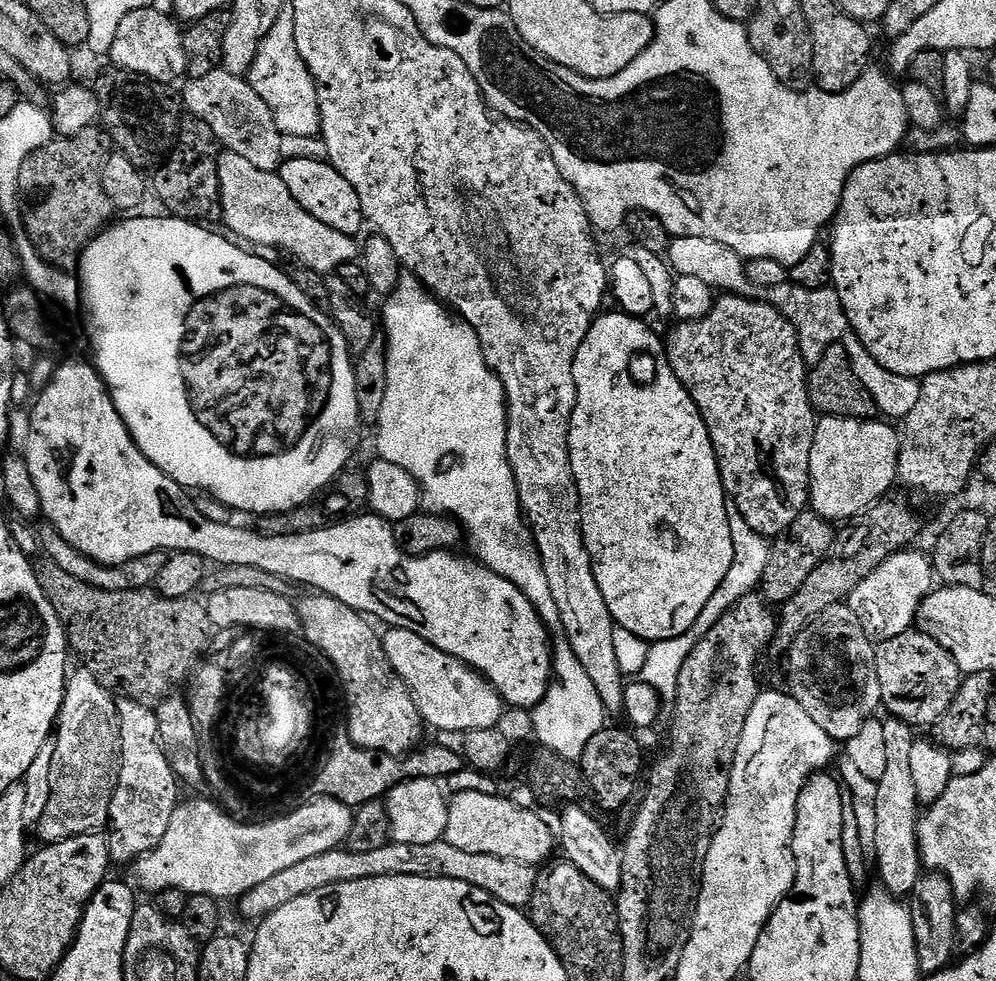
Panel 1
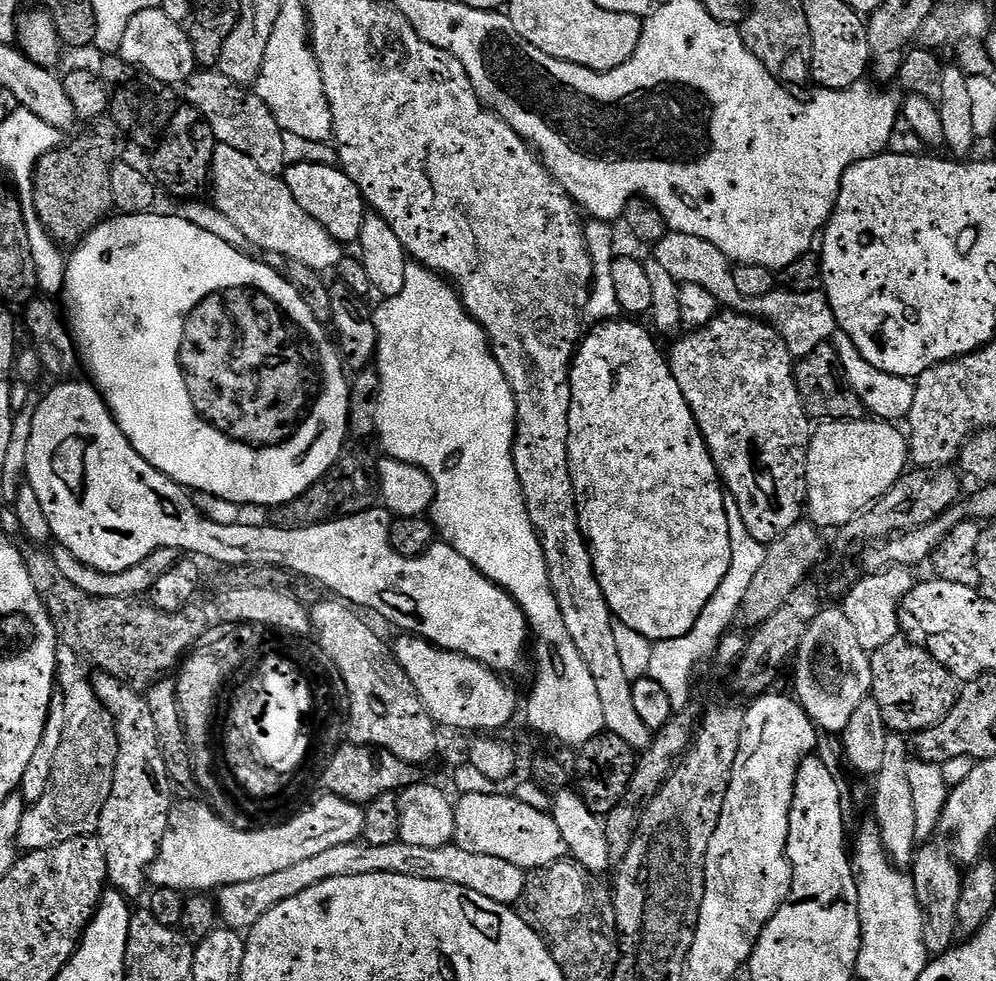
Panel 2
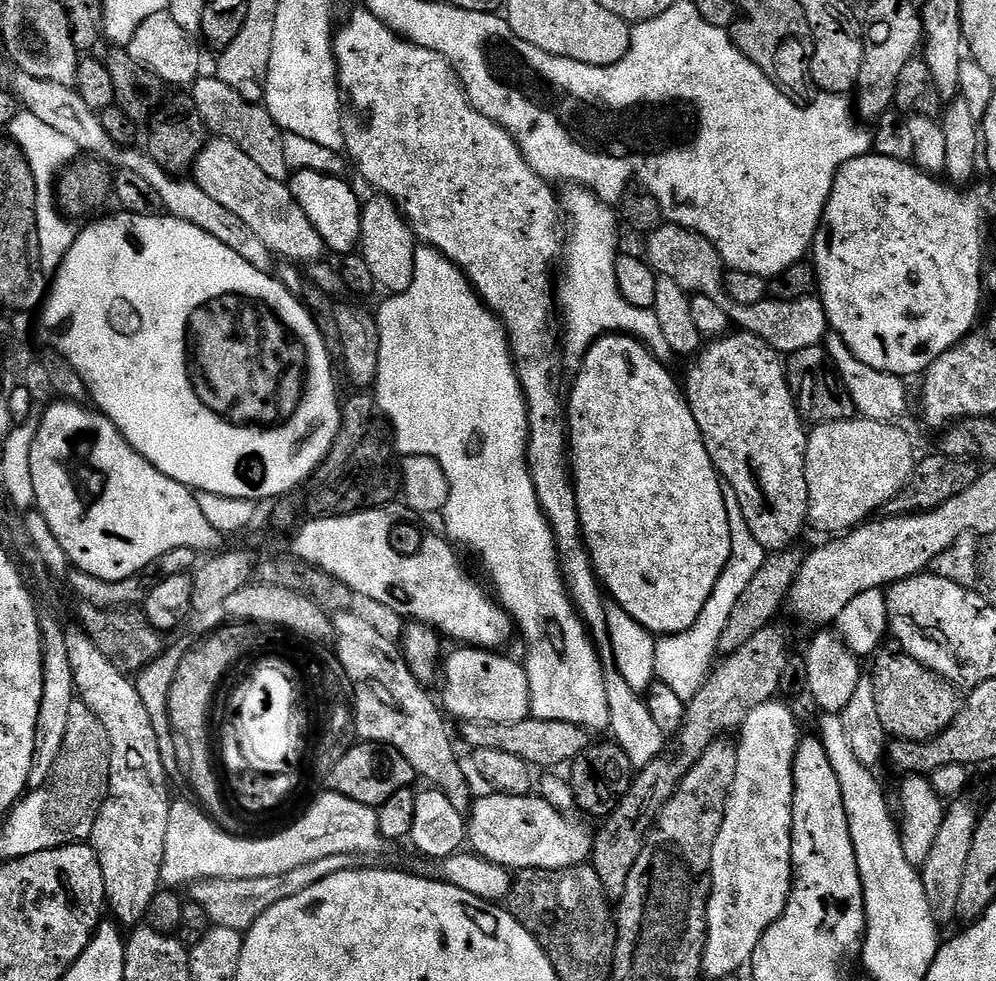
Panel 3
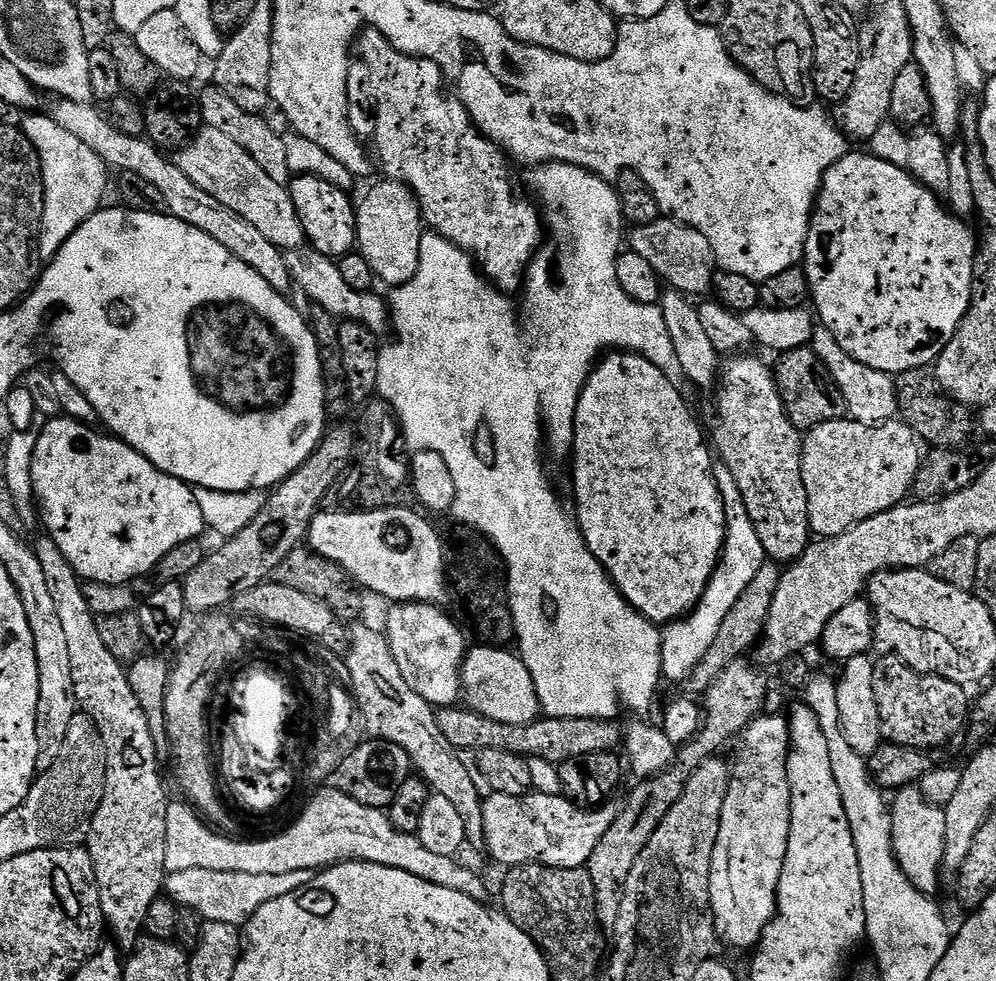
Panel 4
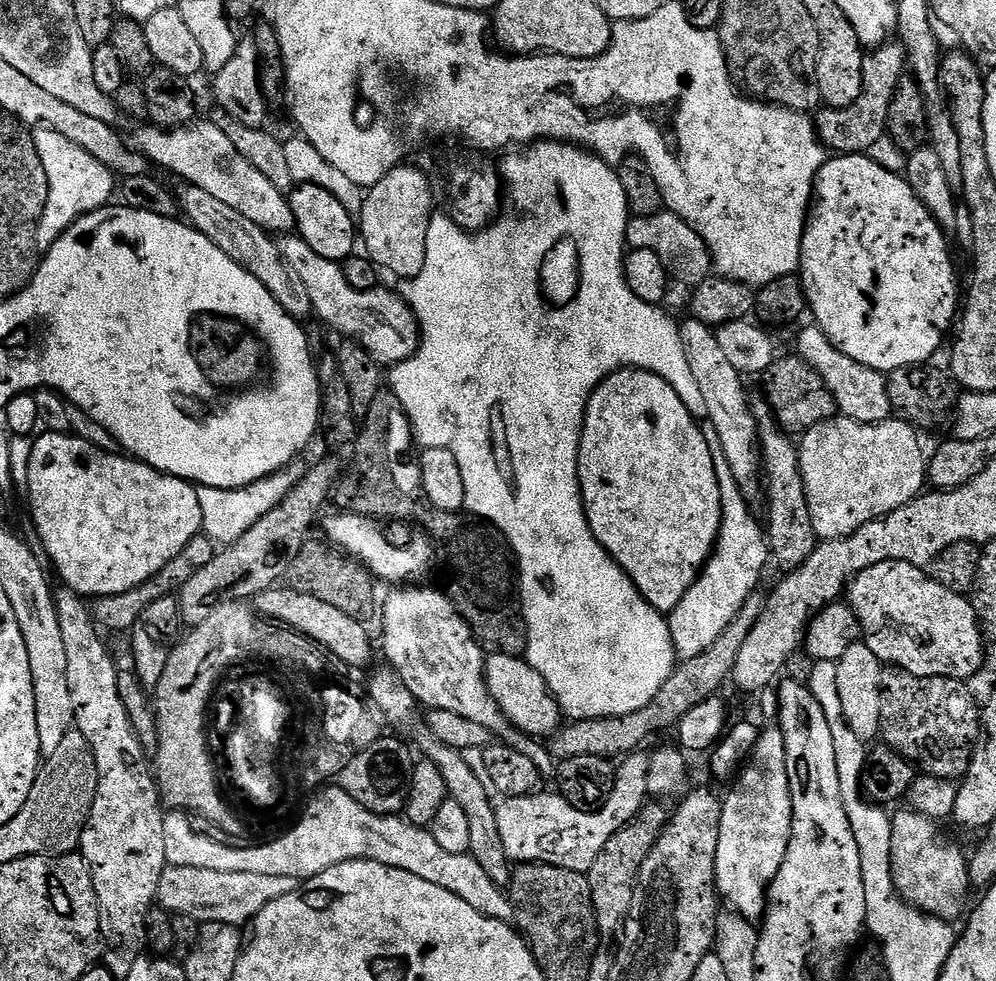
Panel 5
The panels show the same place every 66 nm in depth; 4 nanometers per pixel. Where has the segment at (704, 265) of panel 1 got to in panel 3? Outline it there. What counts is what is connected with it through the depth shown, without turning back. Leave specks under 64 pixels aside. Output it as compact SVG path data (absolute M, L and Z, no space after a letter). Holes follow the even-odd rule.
M671 222L661 223L659 228L653 232L647 233L648 253L646 259L652 265L657 276L665 276L678 282L678 286L682 286L682 290L692 296L705 296L714 302L718 302L718 306L722 306L722 310L726 310L729 321L739 331L750 332L755 336L762 338L771 348L781 354L791 354L798 350L806 350L807 348L817 347L828 335L830 329L828 327L828 319L826 318L826 310L824 304L815 295L806 298L798 298L797 300L774 300L765 298L762 302L758 302L754 306L742 306L738 302L734 302L734 298L730 298L724 290L724 277L726 275L726 265L720 256L720 249L712 241L704 236L699 236L697 232L691 232L689 228L682 228L678 224Z

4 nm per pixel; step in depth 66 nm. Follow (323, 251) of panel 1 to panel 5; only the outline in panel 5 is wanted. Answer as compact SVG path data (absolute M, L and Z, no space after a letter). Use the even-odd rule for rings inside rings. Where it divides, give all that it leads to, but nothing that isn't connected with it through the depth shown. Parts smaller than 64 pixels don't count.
M193 122L185 126L185 128L157 128L155 126L140 126L136 132L135 147L143 152L153 165L156 164L160 168L165 168L168 172L173 172L176 176L181 176L180 180L185 184L192 184L206 193L218 198L219 201L231 209L236 210L250 221L256 222L269 234L288 234L295 229L294 214L290 210L290 202L288 196L278 190L278 186L274 186L274 182L270 182L264 177L259 170L254 170L254 166L250 166L250 162L246 162L246 158L242 158L242 154L238 154L238 150L234 150L234 142L230 142L230 138L226 138L226 134L222 134L219 123L200 124L201 122Z

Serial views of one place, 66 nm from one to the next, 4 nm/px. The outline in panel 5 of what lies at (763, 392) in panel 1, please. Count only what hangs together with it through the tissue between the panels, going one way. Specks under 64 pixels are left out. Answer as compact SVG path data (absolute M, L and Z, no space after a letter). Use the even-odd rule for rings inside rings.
M772 422L761 427L760 442L762 468L766 473L766 500L768 496L768 550L775 563L777 560L784 570L791 570L802 566L810 554L814 554L818 543L814 522L810 522L810 506L806 502L804 479L800 473L800 453L793 437Z

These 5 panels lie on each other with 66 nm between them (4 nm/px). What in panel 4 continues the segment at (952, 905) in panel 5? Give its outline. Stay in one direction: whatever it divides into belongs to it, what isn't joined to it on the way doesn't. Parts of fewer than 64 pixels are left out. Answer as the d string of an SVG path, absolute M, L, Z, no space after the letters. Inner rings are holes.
M918 786L901 788L891 797L892 841L898 866L920 892L936 894L946 854L946 814L944 809L926 802Z

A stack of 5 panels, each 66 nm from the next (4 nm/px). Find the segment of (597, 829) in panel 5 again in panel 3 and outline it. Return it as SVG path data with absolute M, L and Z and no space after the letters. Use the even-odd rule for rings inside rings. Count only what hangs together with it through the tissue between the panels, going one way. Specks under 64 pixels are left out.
M493 794L481 800L473 799L466 816L466 840L476 855L509 870L572 868L591 857L594 840L590 832L588 836L586 829L571 824L568 819L538 794Z

